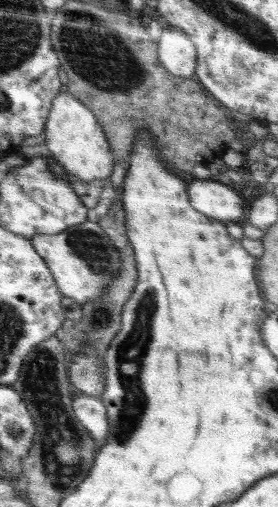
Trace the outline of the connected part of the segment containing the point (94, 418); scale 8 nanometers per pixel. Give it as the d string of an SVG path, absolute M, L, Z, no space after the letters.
M76 393L73 398L73 412L76 419L88 429L94 441L99 445L106 442L108 437L108 418L101 397L90 396L86 393Z

